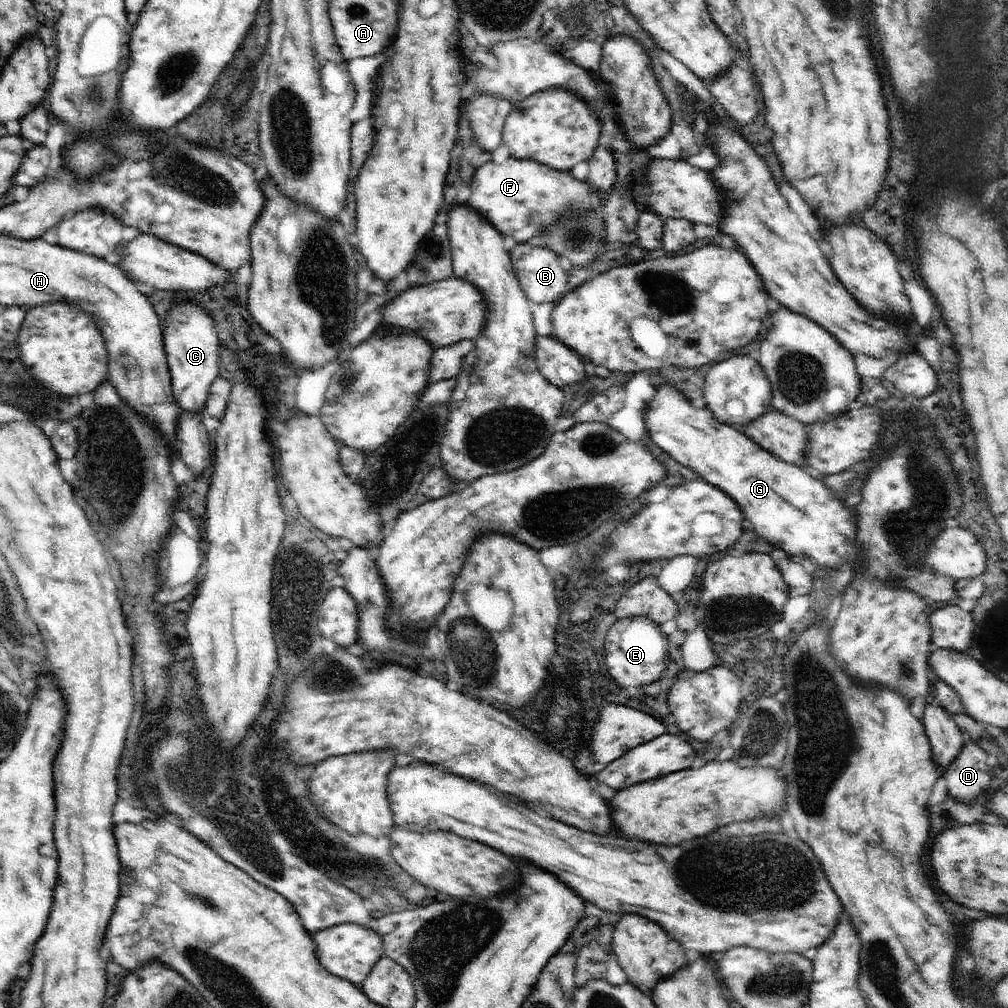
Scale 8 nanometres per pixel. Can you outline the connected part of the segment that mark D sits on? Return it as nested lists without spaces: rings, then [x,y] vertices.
[[[974,741],[963,743],[958,756],[945,768],[943,776],[947,782],[947,789],[951,797],[959,801],[976,801],[978,797],[984,797],[986,792],[992,789],[992,768],[986,763],[988,755]]]

